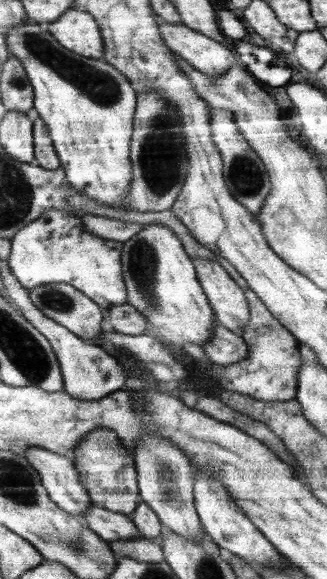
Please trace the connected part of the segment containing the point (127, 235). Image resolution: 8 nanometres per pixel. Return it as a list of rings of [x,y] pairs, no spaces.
[[[93,214],[82,215],[81,223],[84,224],[87,231],[94,233],[96,236],[122,243],[130,240],[144,227],[143,224],[128,223],[122,220],[94,216]]]

